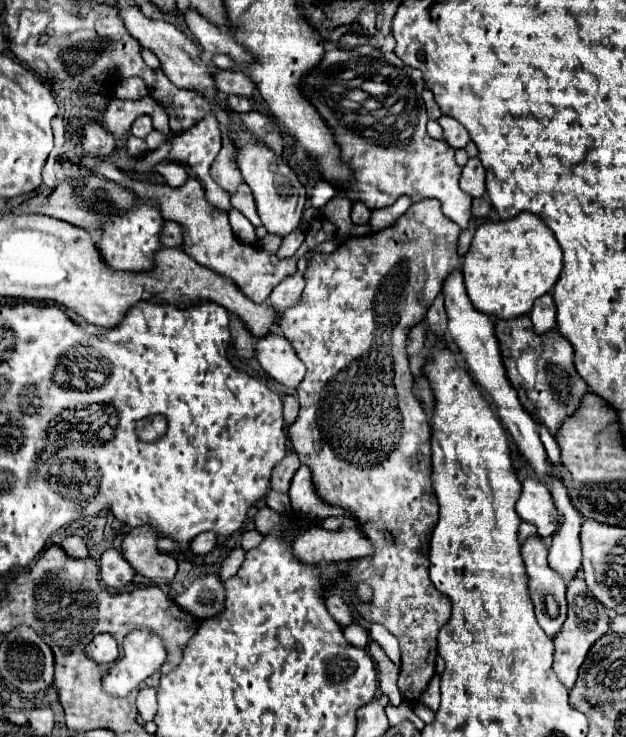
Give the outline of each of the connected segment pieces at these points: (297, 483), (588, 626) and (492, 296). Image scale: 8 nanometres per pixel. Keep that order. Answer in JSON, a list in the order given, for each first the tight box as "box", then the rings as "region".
[{"box":[289,466,351,520],"region":[[[301,466],[293,480],[291,480],[291,488],[289,488],[289,498],[291,498],[291,506],[293,506],[293,512],[301,518],[307,518],[307,520],[325,520],[329,516],[351,516],[347,510],[341,510],[337,506],[331,506],[331,504],[325,504],[317,494],[315,494],[315,488],[313,488],[313,480],[311,480],[311,470],[307,466]]]},{"box":[553,570,609,690],"region":[[[581,570],[577,572],[577,578],[573,578],[573,582],[567,582],[567,604],[569,604],[569,612],[567,612],[567,620],[565,626],[561,628],[561,632],[553,638],[555,642],[555,660],[553,660],[553,670],[559,676],[561,684],[571,690],[575,686],[577,680],[577,670],[583,664],[589,648],[603,636],[609,632],[609,616],[605,606],[601,606],[601,602],[597,602],[597,598],[593,598],[593,594],[589,594],[589,588],[585,586],[583,574]]]},{"box":[461,212,563,318],"region":[[[521,212],[511,220],[481,224],[465,254],[461,272],[467,294],[479,312],[497,318],[517,318],[527,314],[539,296],[553,290],[561,268],[563,254],[553,232],[539,216]]]}]

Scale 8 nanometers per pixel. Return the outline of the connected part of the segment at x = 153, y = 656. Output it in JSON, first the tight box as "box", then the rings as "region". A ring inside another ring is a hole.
{"box":[103,630,165,697],"region":[[[135,630],[125,638],[125,654],[117,660],[103,678],[103,689],[108,694],[125,697],[151,676],[165,662],[165,648],[155,634]]]}

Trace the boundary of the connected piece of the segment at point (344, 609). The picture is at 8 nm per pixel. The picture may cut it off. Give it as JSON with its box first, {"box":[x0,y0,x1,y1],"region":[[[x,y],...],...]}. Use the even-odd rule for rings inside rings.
{"box":[325,596,351,626],"region":[[[329,596],[329,598],[325,600],[325,606],[327,606],[329,614],[331,614],[341,626],[351,624],[351,610],[349,610],[349,606],[343,602],[341,596]]]}

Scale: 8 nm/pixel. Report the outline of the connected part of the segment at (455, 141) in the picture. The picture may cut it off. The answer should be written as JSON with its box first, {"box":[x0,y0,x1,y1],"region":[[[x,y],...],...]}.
{"box":[437,116,469,148],"region":[[[441,116],[437,120],[441,124],[441,128],[445,130],[445,142],[449,142],[449,146],[453,148],[463,148],[469,142],[469,132],[465,130],[465,126],[461,126],[461,122],[457,122],[455,118],[449,116]]]}

